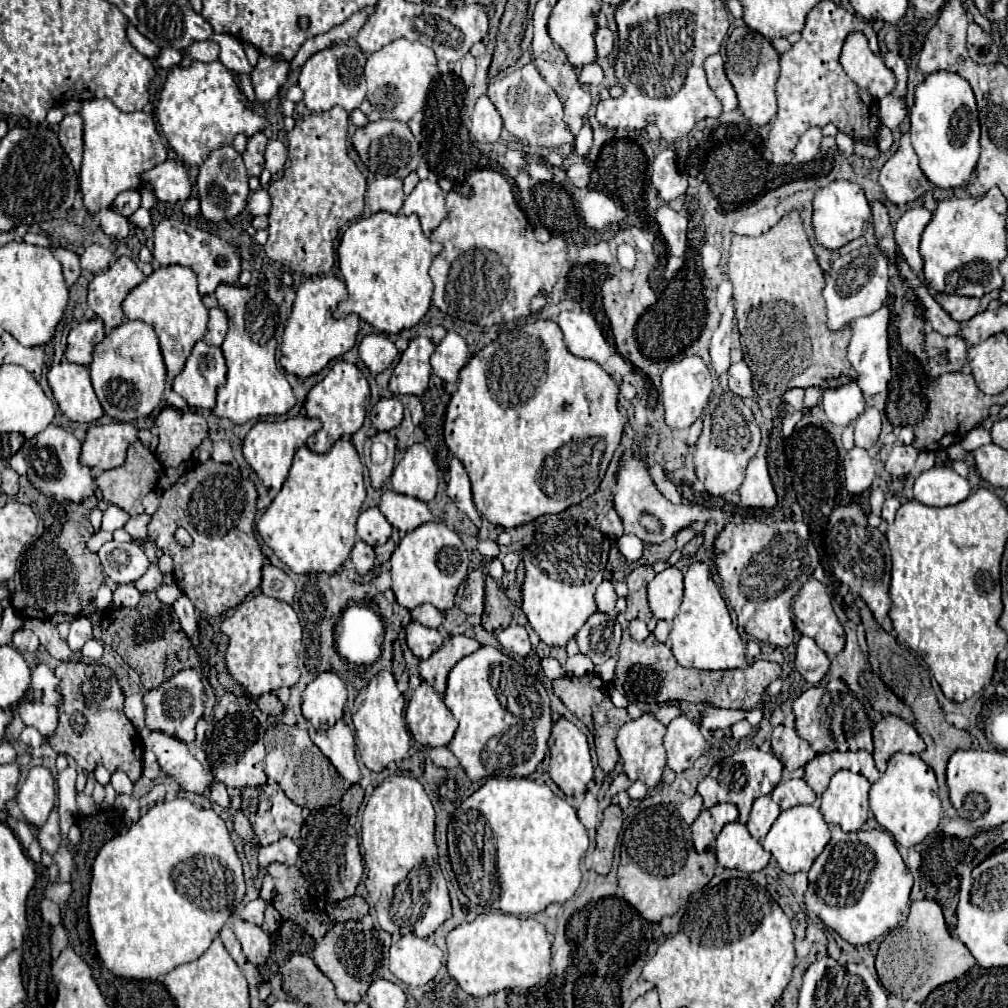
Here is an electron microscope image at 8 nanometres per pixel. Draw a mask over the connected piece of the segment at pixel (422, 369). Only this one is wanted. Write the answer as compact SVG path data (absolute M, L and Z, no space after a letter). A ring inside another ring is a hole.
M413 338L409 342L409 348L401 354L399 364L393 370L391 382L389 382L389 392L391 394L413 394L413 396L423 396L429 384L431 376L431 366L429 358L433 354L435 346L429 338Z

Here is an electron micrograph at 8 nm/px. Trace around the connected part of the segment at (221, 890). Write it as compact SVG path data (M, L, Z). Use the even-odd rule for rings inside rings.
M185 798L149 808L127 834L107 842L93 862L87 914L95 948L105 968L121 978L157 980L173 968L197 960L235 908L237 886L243 886L239 874L243 876L243 870L231 836L213 810L199 808Z

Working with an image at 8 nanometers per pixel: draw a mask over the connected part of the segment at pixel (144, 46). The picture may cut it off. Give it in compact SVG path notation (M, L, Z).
M129 26L127 36L131 38L131 44L133 44L133 46L143 54L143 56L147 56L147 58L155 60L155 58L161 54L161 50L159 50L153 42L149 42L147 38L143 38L143 34L139 34L139 32L135 30L135 26Z

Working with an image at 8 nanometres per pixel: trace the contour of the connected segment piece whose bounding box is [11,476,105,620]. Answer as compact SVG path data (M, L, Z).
M25 476L21 478L21 484L23 490L31 494L33 504L43 518L45 532L25 552L21 568L23 590L11 596L11 604L23 618L49 620L53 614L79 614L95 600L97 588L105 582L99 556L91 552L85 542L95 532L87 514L91 506L97 506L97 498L89 496L81 502L55 502L53 498L39 494Z

